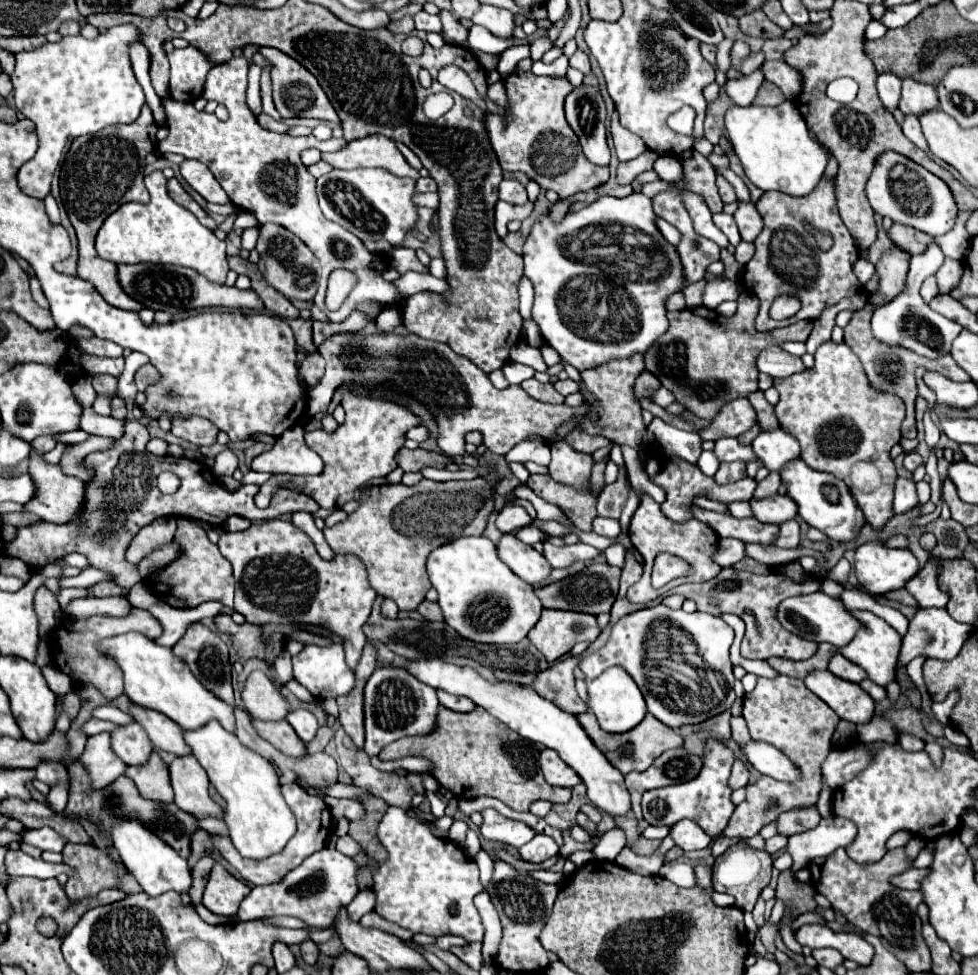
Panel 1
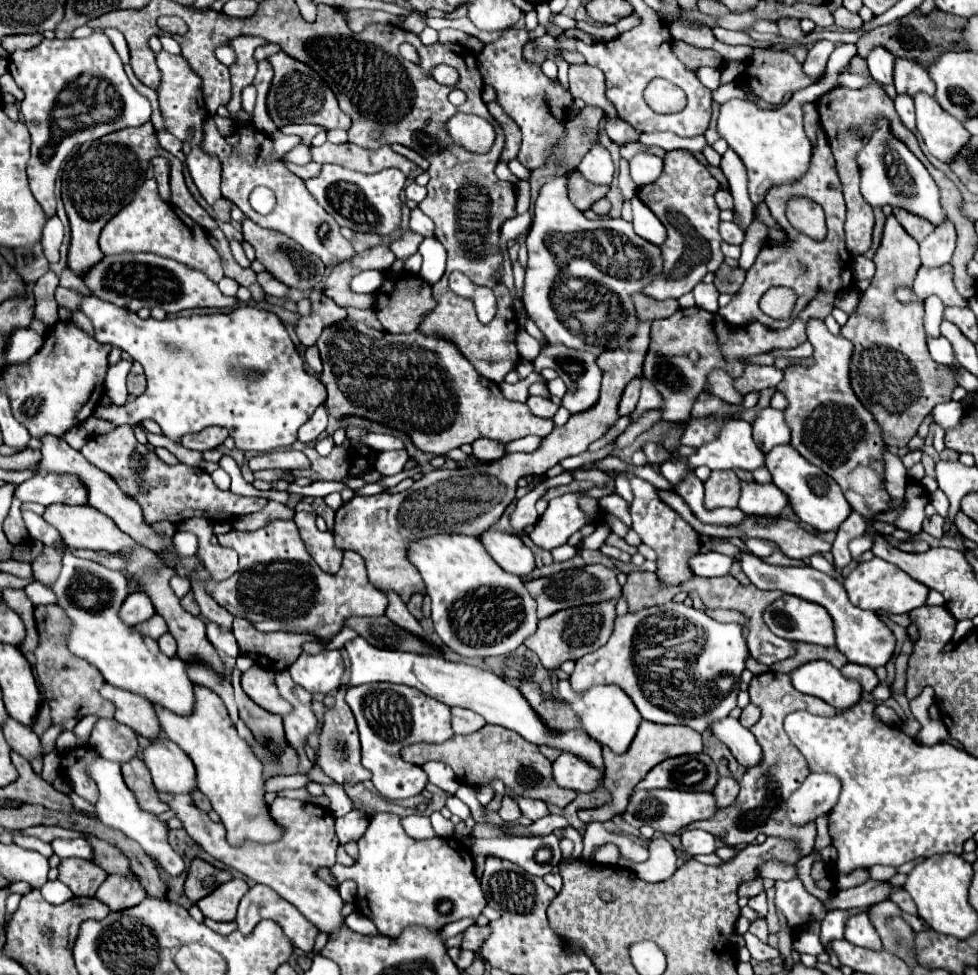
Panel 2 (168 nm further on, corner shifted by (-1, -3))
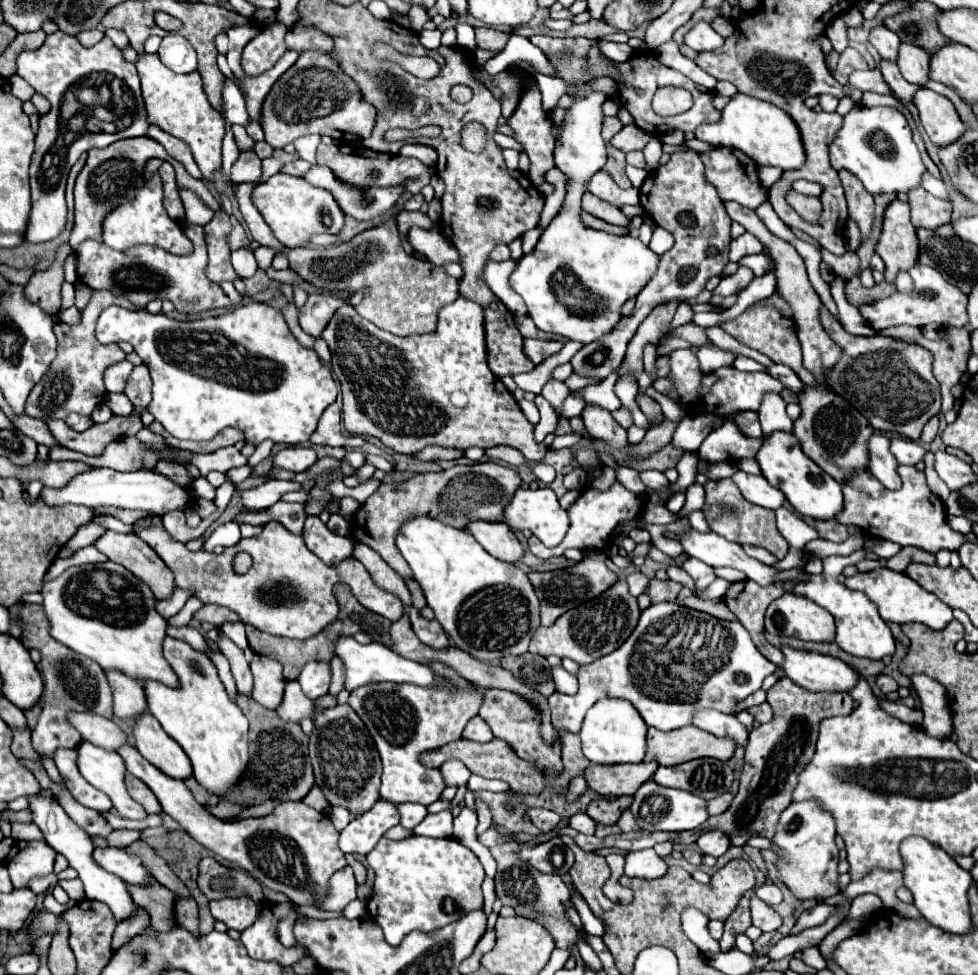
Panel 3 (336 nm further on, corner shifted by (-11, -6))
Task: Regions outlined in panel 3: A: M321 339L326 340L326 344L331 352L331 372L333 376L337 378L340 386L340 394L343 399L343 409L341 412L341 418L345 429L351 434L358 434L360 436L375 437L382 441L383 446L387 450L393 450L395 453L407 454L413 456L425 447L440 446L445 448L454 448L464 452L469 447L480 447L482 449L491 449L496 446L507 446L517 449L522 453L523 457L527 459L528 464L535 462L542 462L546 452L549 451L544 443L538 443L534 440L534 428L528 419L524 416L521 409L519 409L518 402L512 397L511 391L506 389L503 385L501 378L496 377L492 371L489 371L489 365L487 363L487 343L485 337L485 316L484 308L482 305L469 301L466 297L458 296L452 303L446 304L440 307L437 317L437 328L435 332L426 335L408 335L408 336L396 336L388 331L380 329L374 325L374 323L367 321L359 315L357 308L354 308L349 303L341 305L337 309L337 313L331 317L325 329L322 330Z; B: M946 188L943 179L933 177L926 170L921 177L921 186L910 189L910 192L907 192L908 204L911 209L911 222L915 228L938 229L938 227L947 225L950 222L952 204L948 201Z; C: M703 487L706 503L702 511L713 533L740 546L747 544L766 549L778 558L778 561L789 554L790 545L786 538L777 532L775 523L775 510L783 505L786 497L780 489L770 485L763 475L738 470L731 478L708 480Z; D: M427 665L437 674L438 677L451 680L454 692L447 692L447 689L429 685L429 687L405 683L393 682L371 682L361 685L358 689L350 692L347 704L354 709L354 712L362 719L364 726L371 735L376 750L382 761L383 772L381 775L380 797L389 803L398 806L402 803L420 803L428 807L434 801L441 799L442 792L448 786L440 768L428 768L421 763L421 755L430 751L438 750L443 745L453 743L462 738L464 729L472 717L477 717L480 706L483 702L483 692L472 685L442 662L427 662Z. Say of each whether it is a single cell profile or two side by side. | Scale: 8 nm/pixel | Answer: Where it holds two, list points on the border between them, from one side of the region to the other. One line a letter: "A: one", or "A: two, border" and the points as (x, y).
A: one
B: two, border (921, 185), (931, 194), (947, 200)
C: two, border (731, 477), (735, 487), (751, 503), (774, 510)
D: one

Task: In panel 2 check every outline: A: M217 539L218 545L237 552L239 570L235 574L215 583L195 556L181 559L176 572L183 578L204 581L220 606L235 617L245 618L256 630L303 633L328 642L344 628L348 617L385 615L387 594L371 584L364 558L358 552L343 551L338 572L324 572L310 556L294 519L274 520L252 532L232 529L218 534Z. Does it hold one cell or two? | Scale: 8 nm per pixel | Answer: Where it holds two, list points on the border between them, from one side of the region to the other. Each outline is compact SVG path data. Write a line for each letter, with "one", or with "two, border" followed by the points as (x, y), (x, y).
A: one

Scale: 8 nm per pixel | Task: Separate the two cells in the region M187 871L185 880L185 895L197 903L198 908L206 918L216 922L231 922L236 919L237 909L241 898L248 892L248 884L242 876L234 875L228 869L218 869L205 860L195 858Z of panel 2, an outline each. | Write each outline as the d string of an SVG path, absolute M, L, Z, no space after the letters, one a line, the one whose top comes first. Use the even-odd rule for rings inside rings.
M198 857L189 867L188 877L185 880L185 895L192 903L198 903L201 898L211 894L216 887L223 885L234 876L228 869L215 868Z
M234 875L211 894L198 901L197 906L206 918L216 922L231 922L236 919L241 898L248 892L248 884L242 876Z

